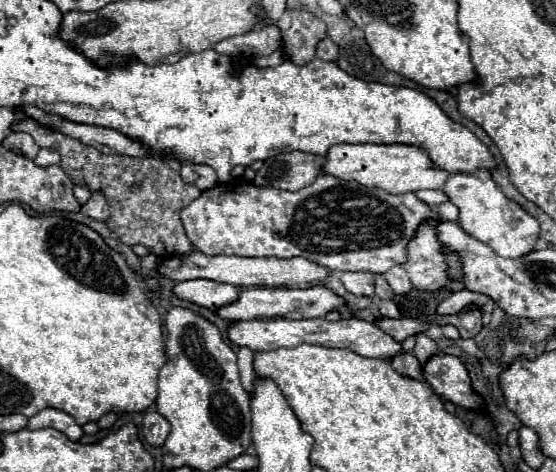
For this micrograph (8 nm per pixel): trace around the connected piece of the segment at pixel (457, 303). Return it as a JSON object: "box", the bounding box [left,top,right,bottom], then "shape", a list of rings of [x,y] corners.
{"box":[437,288,490,314],"shape":[[[463,288],[463,292],[453,292],[449,298],[445,298],[445,300],[439,304],[437,312],[439,312],[439,314],[459,314],[463,308],[467,308],[467,306],[471,306],[471,304],[483,306],[483,304],[489,300],[490,298],[483,296],[483,294],[477,294],[477,292],[471,292],[471,290]]]}

